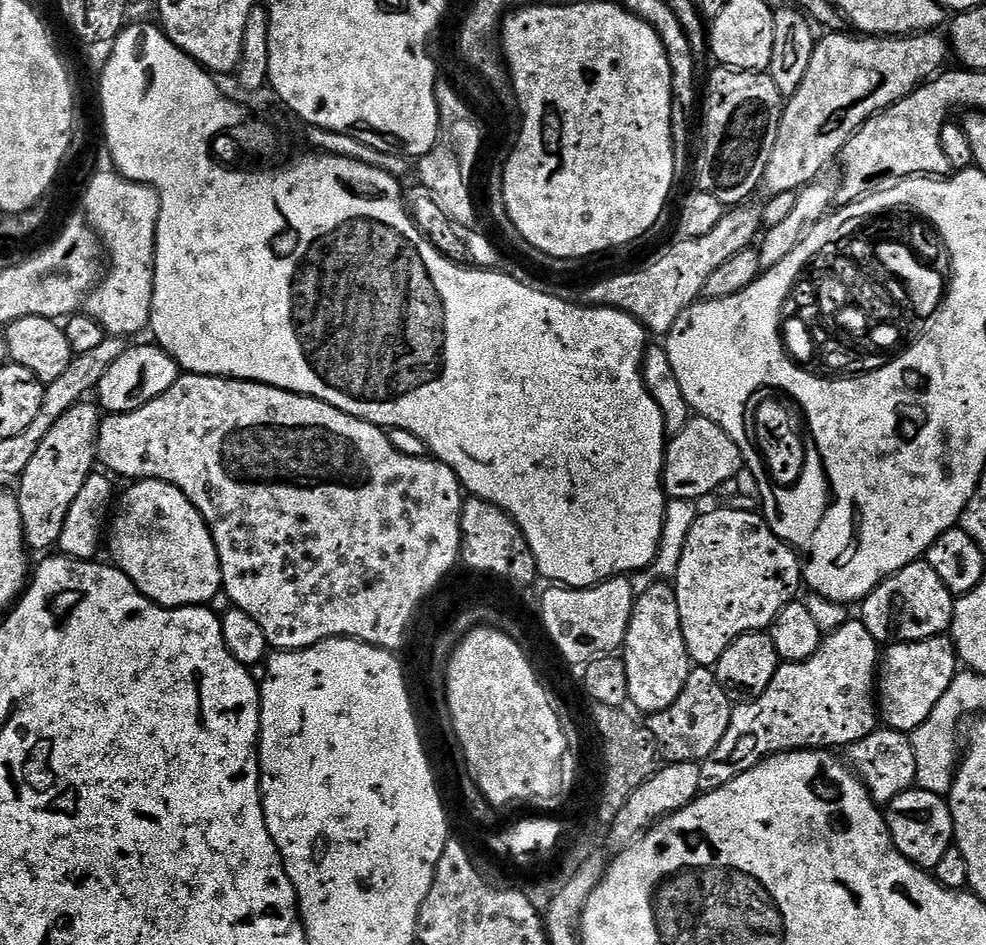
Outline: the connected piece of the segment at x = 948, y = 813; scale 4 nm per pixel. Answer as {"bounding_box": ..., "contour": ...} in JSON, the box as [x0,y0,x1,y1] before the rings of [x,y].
{"bounding_box":[886,786,954,870],"contour":[[[913,786],[909,792],[898,794],[886,806],[888,829],[892,835],[892,845],[912,864],[919,868],[934,870],[942,862],[942,854],[954,847],[954,822],[952,806],[945,797]]]}

